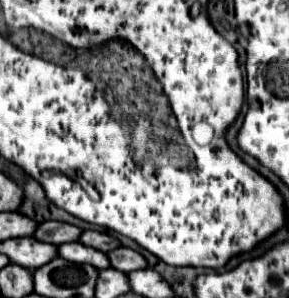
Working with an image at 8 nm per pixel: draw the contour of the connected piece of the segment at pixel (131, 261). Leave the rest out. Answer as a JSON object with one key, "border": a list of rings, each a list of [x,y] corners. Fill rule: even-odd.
{"border":[[[119,247],[119,249],[111,251],[111,253],[107,253],[107,257],[111,261],[111,267],[113,269],[119,269],[123,273],[145,269],[147,267],[147,259],[143,255],[139,255],[137,251],[127,249],[127,247]]]}

